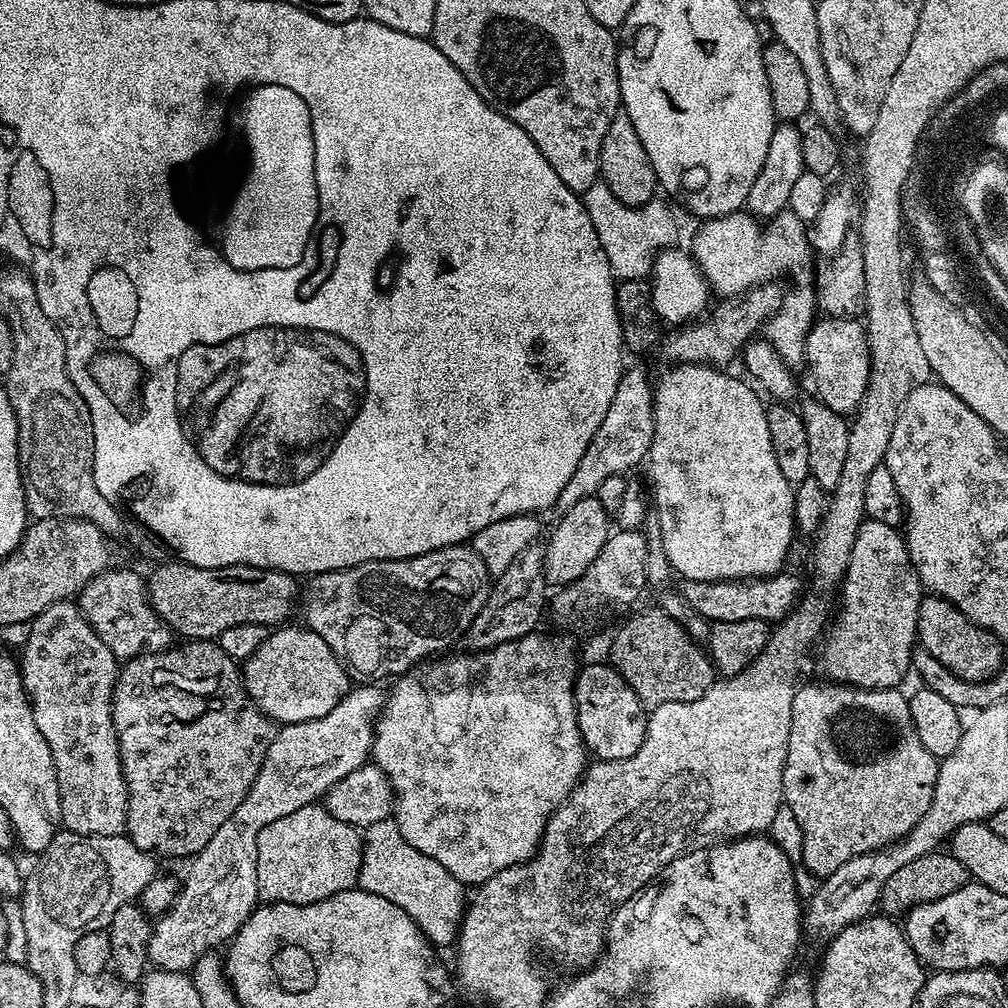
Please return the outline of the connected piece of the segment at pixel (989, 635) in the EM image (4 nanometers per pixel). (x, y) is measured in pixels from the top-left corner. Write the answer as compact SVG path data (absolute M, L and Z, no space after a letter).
M925 595L920 601L916 635L919 647L938 658L942 666L946 666L963 680L988 680L1005 663L1006 656L1001 641L993 632L980 628L970 618L966 618L949 600L941 596Z

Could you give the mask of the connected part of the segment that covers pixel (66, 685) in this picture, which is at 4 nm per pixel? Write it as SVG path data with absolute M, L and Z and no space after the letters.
M59 600L27 625L24 653L18 656L24 693L32 704L34 722L50 746L60 799L60 823L65 829L83 836L119 836L128 822L128 787L120 765L120 739L112 721L112 695L116 689L118 658L98 638L94 626L80 613L79 603Z

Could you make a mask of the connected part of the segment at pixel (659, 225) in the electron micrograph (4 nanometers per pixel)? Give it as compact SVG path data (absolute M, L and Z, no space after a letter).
M603 182L592 184L590 190L583 192L582 199L586 214L590 214L590 222L594 222L594 234L598 234L600 248L606 254L610 270L617 281L645 279L651 273L656 253L673 247L677 243L676 224L670 217L664 216L664 208L659 202L644 204L640 208L631 208L618 202L618 198L614 198L614 194Z

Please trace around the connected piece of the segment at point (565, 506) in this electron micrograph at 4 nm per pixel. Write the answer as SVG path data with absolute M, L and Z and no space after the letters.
M629 367L618 382L618 390L614 390L614 402L610 402L610 410L606 410L602 426L594 430L594 438L590 438L590 446L586 446L586 454L582 454L582 462L578 462L574 474L570 474L570 482L562 486L562 494L558 494L554 505L557 513L566 513L570 506L582 502L582 498L596 495L598 486L602 486L606 478L624 476L635 464L645 463L654 434L653 395L650 376L648 380L642 369Z

